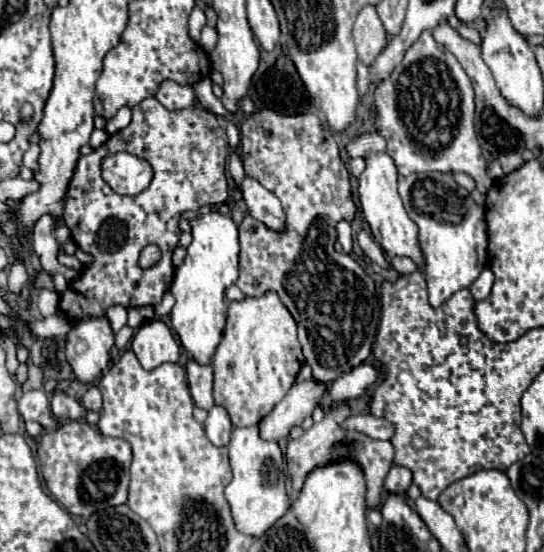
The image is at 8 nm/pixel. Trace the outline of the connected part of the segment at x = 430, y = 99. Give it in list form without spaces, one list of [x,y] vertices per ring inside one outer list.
[[[423,31],[421,37],[407,49],[401,65],[393,69],[393,73],[379,81],[375,87],[375,107],[379,109],[379,127],[377,133],[381,133],[387,139],[387,153],[393,157],[397,171],[401,175],[419,173],[419,171],[441,171],[441,173],[453,173],[463,171],[475,179],[477,191],[487,193],[493,185],[493,179],[487,173],[487,163],[481,155],[477,133],[473,125],[475,115],[475,103],[473,103],[473,87],[463,71],[463,67],[457,63],[457,59],[443,49],[431,35],[431,31]]]

